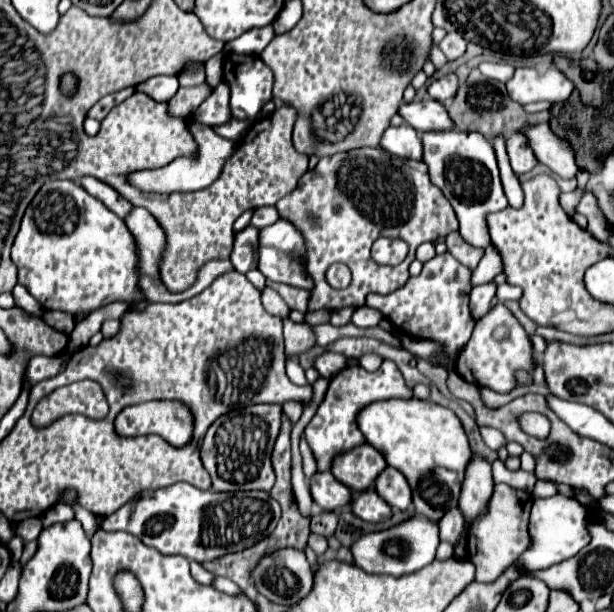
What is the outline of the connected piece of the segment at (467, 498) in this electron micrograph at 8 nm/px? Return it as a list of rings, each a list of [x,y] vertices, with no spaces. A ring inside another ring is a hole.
[[[473,452],[465,480],[461,486],[459,506],[463,508],[463,516],[471,522],[479,512],[483,512],[483,504],[487,504],[489,496],[493,492],[493,476],[491,476],[491,464],[477,452]]]

